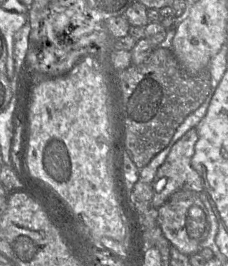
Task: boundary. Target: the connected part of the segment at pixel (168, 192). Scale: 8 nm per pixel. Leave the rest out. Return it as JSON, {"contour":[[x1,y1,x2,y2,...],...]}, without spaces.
{"contour":[[192,128,172,147,151,183,152,207,158,209,178,190,203,194,203,180,191,165,197,140,197,130]]}

